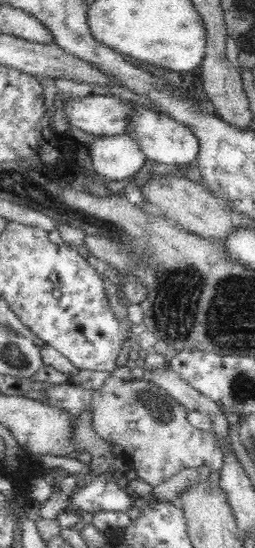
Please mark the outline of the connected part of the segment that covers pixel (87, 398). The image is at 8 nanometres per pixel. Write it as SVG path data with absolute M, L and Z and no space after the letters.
M111 375L98 389L85 389L81 386L73 385L70 381L62 384L54 384L44 392L37 394L37 399L49 406L56 406L72 416L72 426L76 426L79 420L79 414L85 409L92 412L92 426L103 440L109 444L118 444L122 448L124 458L132 464L136 477L145 481L145 483L155 487L161 486L181 470L185 468L199 468L207 466L211 472L219 471L222 467L223 453L218 447L219 441L213 431L201 430L195 428L188 419L188 409L178 400L175 400L166 390L155 385L147 378L137 380L130 377L123 380L117 376Z

